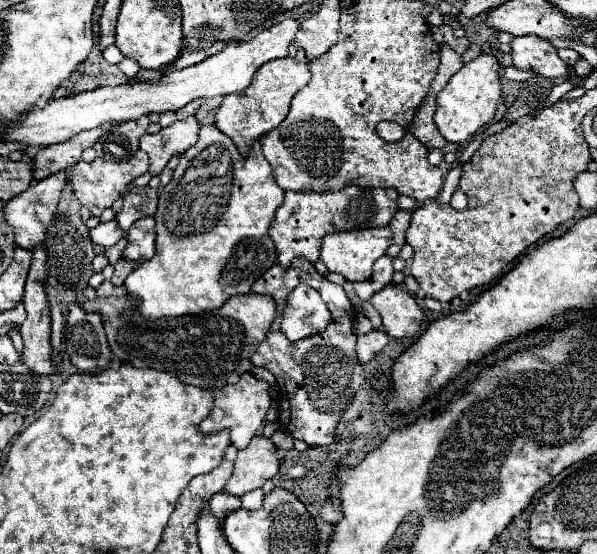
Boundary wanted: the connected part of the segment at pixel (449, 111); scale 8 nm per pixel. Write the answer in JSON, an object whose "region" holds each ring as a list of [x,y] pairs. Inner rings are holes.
{"region":[[[479,54],[475,60],[463,64],[463,68],[457,74],[453,74],[445,84],[445,88],[437,94],[435,124],[447,142],[469,140],[481,126],[485,126],[495,116],[501,98],[499,70],[501,64],[497,62],[495,56]]]}

